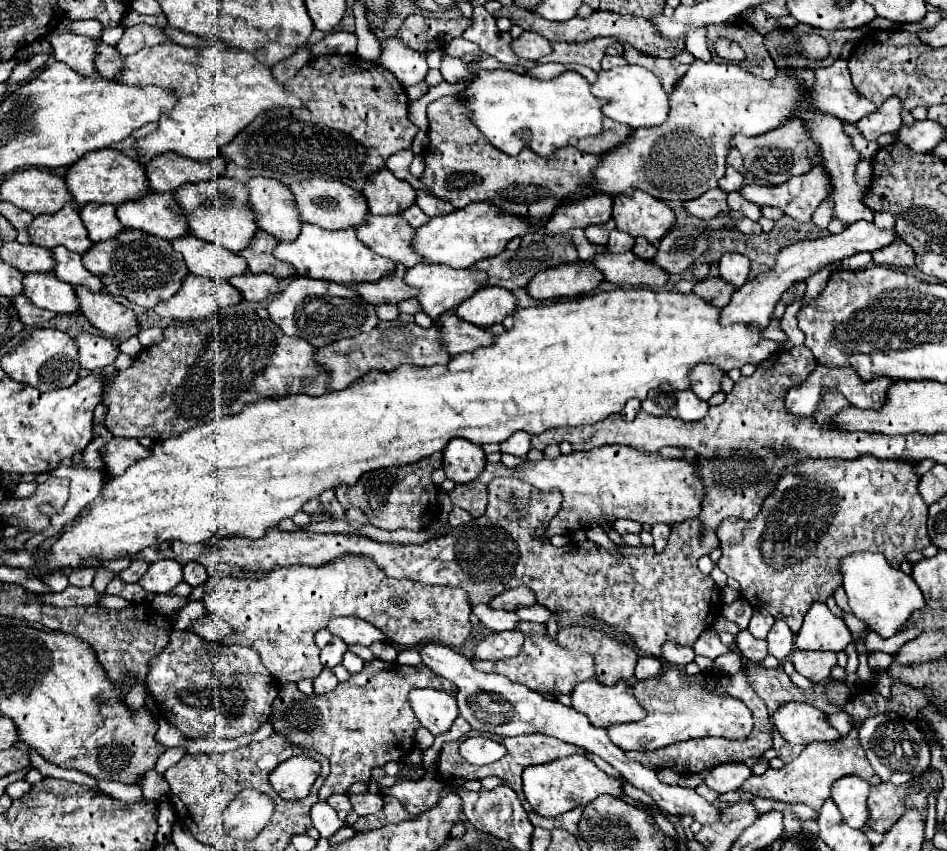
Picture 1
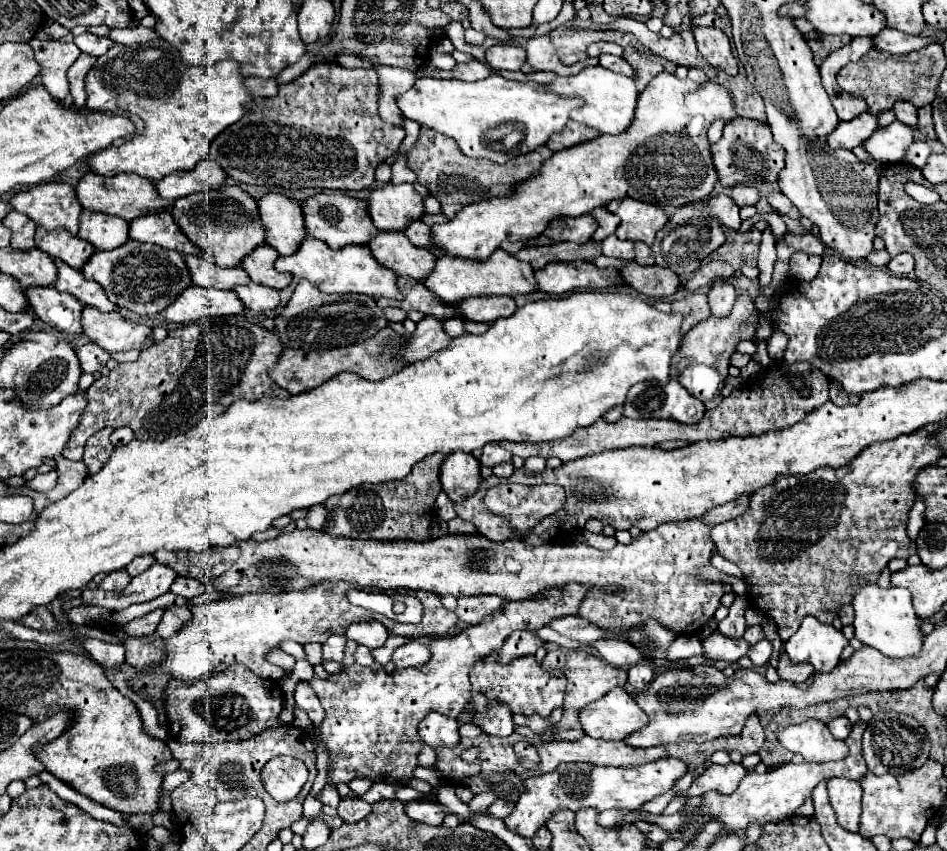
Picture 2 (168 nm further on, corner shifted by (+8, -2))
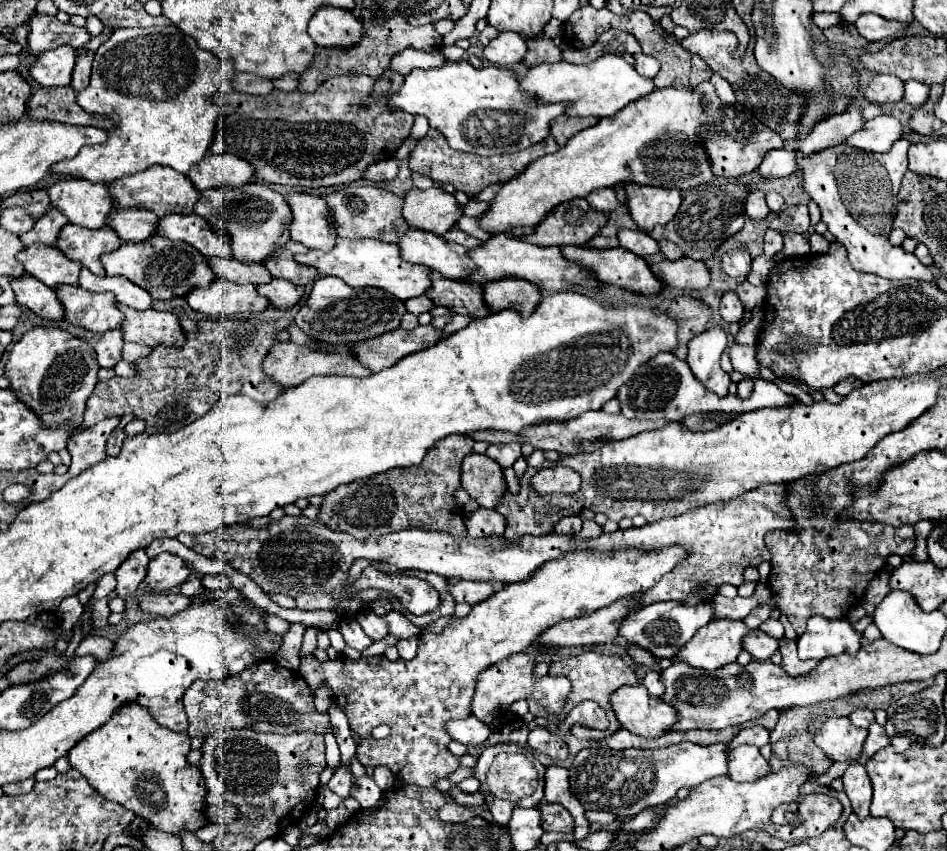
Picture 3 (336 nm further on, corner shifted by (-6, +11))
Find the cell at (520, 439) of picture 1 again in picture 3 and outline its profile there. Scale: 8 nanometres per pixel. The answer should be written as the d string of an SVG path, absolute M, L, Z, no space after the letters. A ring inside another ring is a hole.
M504 444L504 446L488 446L486 454L496 460L502 468L512 468L512 464L522 456L520 454L520 444Z

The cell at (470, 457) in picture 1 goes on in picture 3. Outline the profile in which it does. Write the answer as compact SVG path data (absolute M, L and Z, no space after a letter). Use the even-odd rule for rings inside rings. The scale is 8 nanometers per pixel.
M468 454L462 462L462 488L482 506L494 508L506 494L504 472L486 454Z

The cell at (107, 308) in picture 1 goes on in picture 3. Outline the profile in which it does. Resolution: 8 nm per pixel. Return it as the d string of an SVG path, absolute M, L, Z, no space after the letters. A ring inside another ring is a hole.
M120 304L120 310L126 314L126 322L122 326L124 340L146 344L150 348L154 346L182 346L186 340L182 326L172 312L160 312L160 310L132 310L124 304Z

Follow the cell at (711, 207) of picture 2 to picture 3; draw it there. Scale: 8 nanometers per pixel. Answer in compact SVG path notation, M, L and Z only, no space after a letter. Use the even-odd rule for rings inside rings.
M760 190L750 192L748 202L746 202L746 212L754 220L760 220L760 218L770 214L770 208L766 206L766 200L764 200L764 192L760 192Z

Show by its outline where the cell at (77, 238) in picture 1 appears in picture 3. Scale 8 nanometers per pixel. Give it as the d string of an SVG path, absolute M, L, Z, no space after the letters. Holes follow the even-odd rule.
M68 224L56 242L56 248L60 248L70 260L78 260L82 266L86 266L92 274L104 276L104 266L100 262L100 256L106 252L114 252L122 246L120 236L112 228L100 228L100 230L88 230L74 224Z

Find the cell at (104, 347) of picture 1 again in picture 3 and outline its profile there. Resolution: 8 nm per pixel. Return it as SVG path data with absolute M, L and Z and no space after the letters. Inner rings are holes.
M108 330L106 334L102 334L98 344L94 346L98 364L102 368L114 368L122 360L122 346L122 330Z

